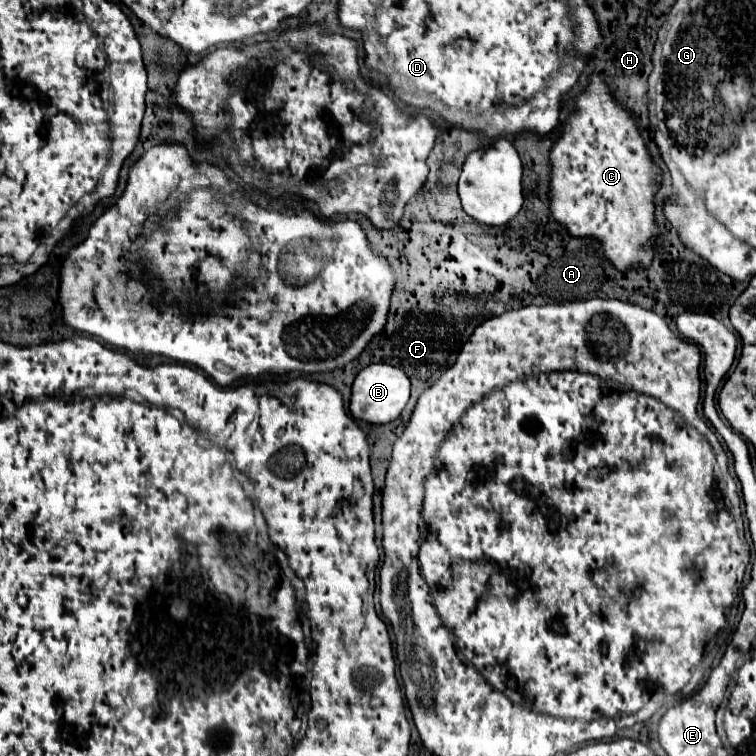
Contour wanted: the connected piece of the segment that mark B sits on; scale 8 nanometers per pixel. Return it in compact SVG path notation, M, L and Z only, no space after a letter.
M368 365L364 367L354 383L352 383L352 395L350 395L350 413L356 421L364 421L370 425L384 425L400 417L402 413L402 401L408 401L410 397L410 379L406 373L392 365Z

